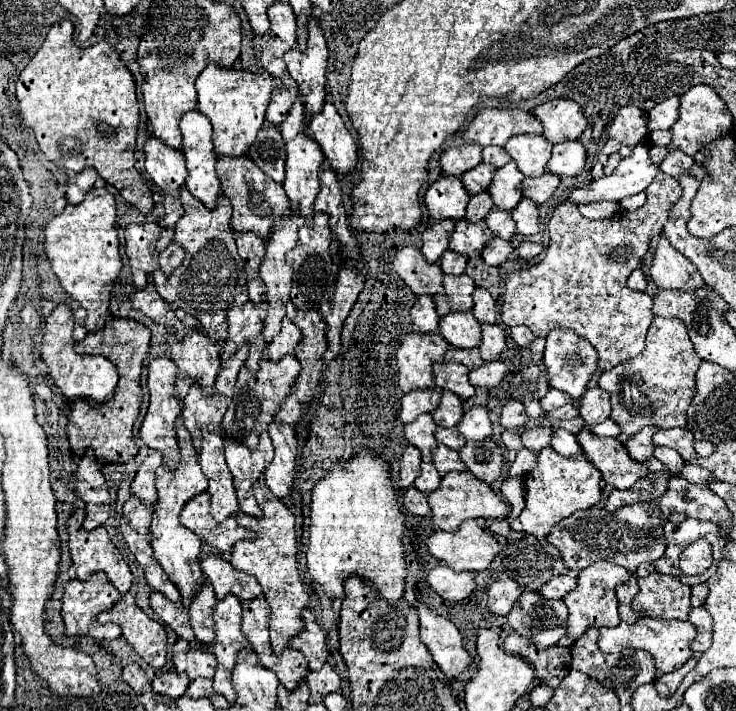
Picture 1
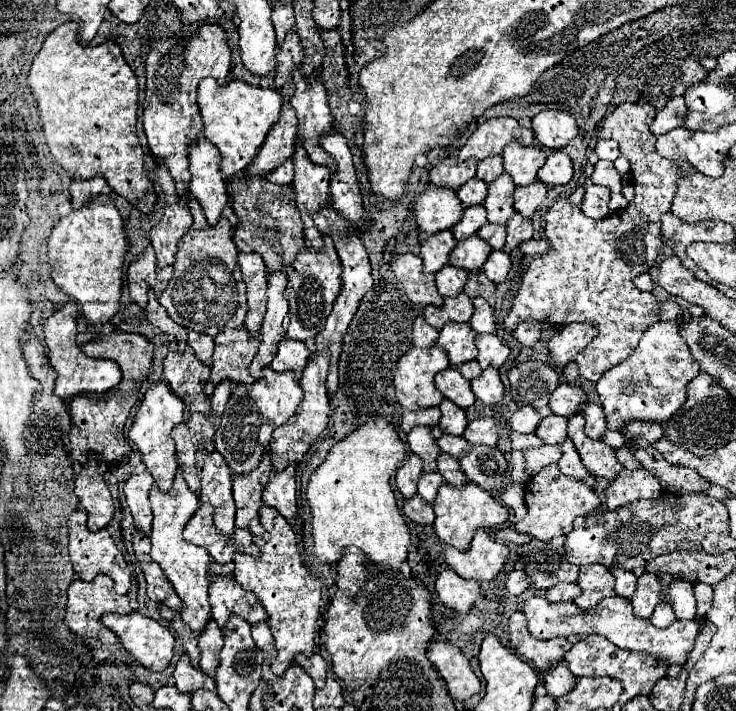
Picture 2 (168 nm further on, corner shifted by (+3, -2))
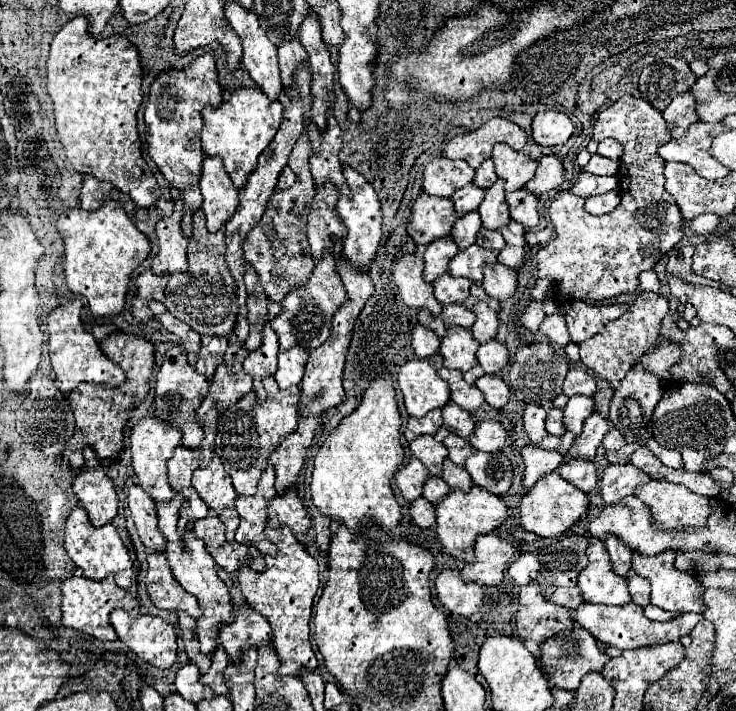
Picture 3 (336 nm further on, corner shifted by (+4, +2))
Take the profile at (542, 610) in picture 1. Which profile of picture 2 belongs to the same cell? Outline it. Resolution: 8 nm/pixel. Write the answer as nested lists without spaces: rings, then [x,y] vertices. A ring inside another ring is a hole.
[[[531,597],[523,605],[523,613],[527,617],[527,627],[529,633],[537,639],[553,639],[553,637],[569,637],[573,633],[583,633],[583,635],[603,635],[609,639],[613,645],[619,649],[629,649],[629,651],[643,651],[649,655],[663,657],[671,661],[671,665],[679,663],[683,665],[689,657],[689,651],[693,649],[695,635],[699,631],[699,619],[689,619],[689,621],[675,621],[673,625],[659,629],[655,627],[649,619],[641,619],[633,613],[629,603],[623,597],[609,597],[603,599],[597,609],[593,611],[581,611],[573,601],[563,601],[563,603],[551,603],[545,597]]]

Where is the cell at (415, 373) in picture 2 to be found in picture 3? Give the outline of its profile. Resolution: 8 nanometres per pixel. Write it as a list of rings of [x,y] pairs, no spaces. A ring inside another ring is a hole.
[[[430,355],[426,359],[410,359],[402,365],[400,373],[398,373],[398,387],[404,395],[404,405],[406,411],[412,417],[424,417],[428,411],[432,409],[442,409],[448,401],[450,401],[450,389],[446,385],[446,381],[442,381],[438,377],[438,367],[442,367],[442,355]]]

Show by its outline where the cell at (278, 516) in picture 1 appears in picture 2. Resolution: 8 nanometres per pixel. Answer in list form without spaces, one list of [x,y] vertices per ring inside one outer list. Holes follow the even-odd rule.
[[[263,507],[259,511],[259,521],[269,537],[253,537],[261,549],[259,559],[251,555],[235,555],[235,581],[241,587],[253,591],[259,597],[263,609],[269,613],[269,625],[277,647],[277,659],[273,661],[271,669],[277,677],[283,677],[283,673],[295,663],[297,653],[307,657],[313,655],[321,601],[321,579],[317,579],[317,575],[303,565],[293,529],[283,517],[279,517],[279,513],[275,513],[275,509]]]

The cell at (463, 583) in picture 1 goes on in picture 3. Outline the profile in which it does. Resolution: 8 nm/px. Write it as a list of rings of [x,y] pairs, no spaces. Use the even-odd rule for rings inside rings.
[[[440,571],[436,581],[438,601],[456,615],[472,615],[482,607],[482,587],[478,583],[466,583],[460,579],[458,571]]]

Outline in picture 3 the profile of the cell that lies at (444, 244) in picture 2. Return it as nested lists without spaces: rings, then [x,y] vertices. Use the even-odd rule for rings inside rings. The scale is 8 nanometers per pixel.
[[[440,237],[426,245],[424,249],[424,279],[434,283],[440,275],[448,271],[448,261],[458,253],[452,237]]]

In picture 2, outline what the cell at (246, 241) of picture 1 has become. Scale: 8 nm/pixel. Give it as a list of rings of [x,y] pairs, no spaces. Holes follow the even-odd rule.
[[[239,253],[239,267],[243,281],[247,283],[247,305],[249,313],[245,317],[245,329],[255,337],[259,333],[265,305],[267,305],[267,273],[265,263],[257,253]]]

